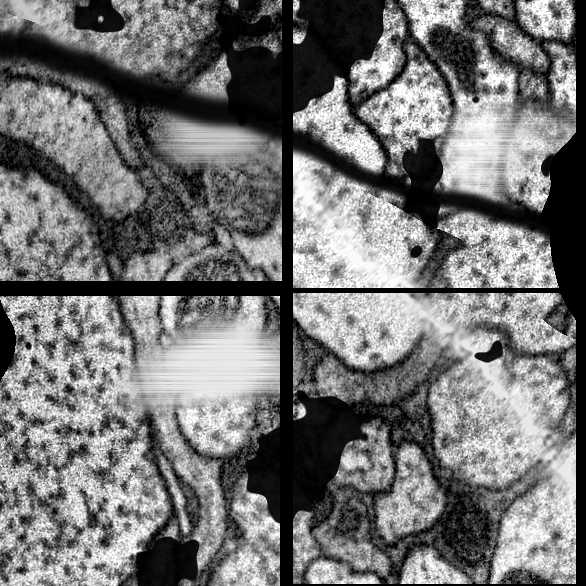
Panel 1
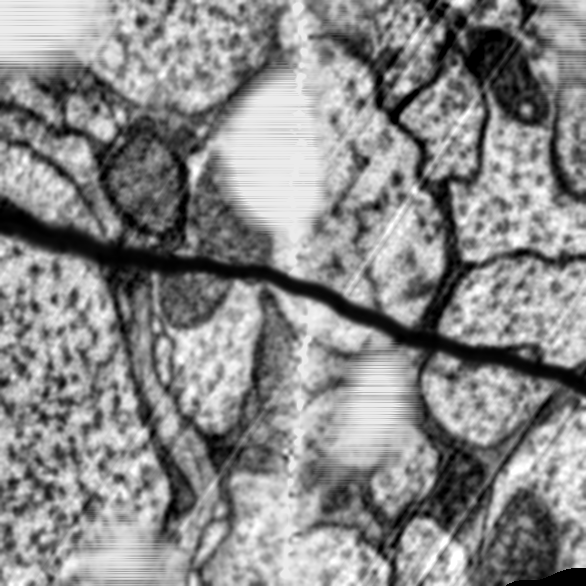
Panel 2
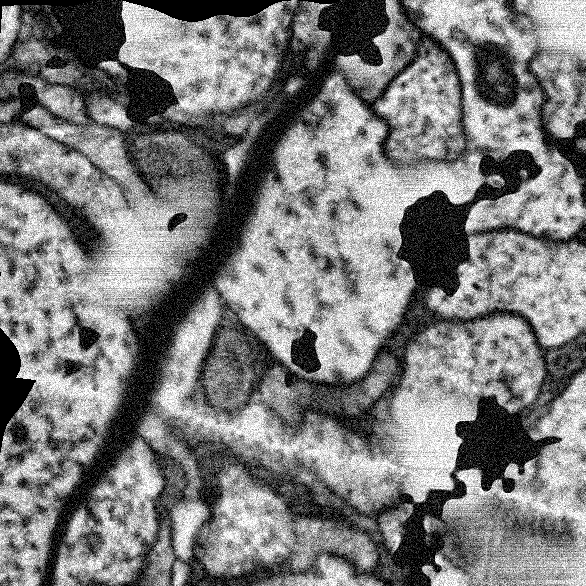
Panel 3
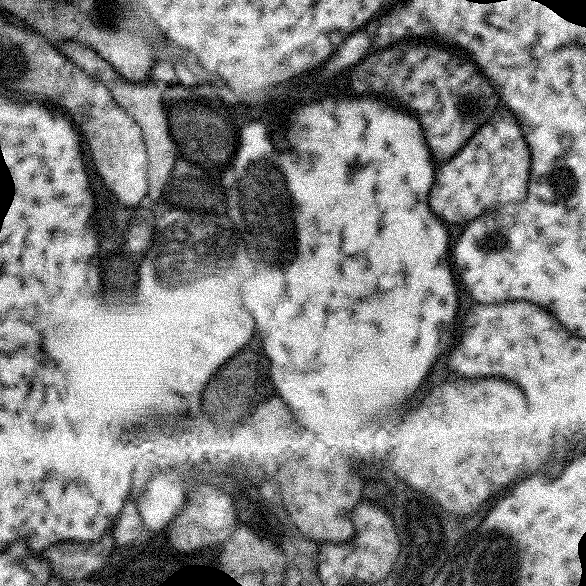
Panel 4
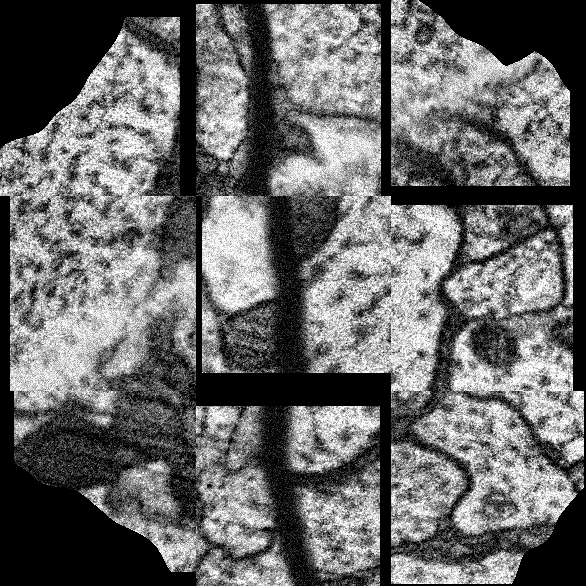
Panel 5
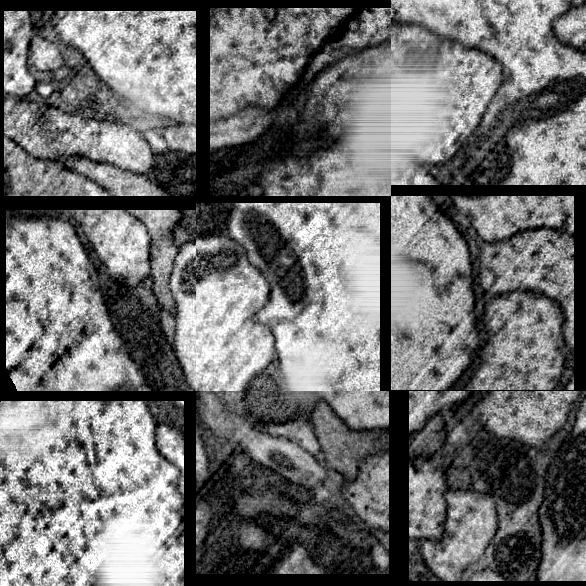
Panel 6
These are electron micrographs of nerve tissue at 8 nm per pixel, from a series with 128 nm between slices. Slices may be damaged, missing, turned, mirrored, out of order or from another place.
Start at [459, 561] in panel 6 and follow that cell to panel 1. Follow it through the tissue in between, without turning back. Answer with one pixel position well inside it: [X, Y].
[416, 502]

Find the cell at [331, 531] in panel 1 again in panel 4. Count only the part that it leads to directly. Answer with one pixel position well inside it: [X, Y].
[247, 552]

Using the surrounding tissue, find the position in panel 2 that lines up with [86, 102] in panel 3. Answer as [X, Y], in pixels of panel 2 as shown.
[77, 122]

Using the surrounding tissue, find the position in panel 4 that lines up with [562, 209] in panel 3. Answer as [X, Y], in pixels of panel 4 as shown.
[584, 306]

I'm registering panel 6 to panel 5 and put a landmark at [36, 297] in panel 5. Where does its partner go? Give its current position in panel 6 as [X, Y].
[83, 488]

